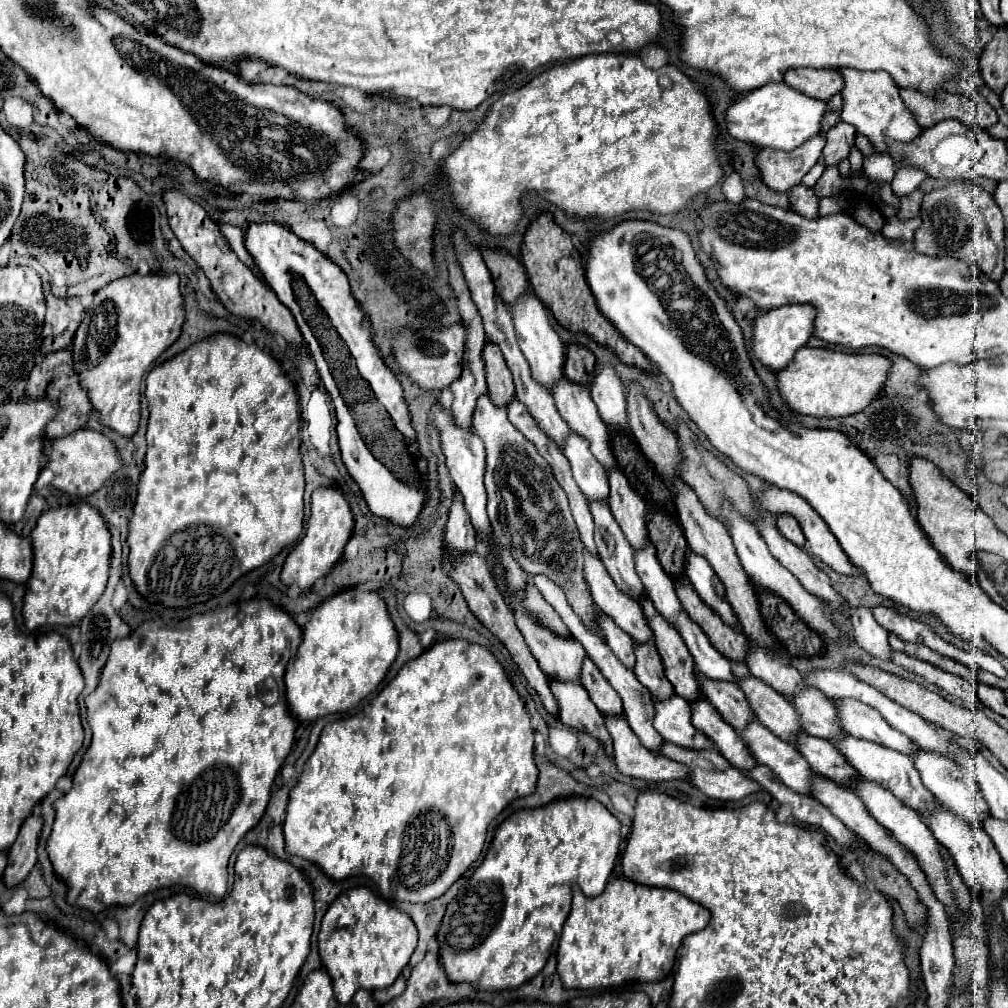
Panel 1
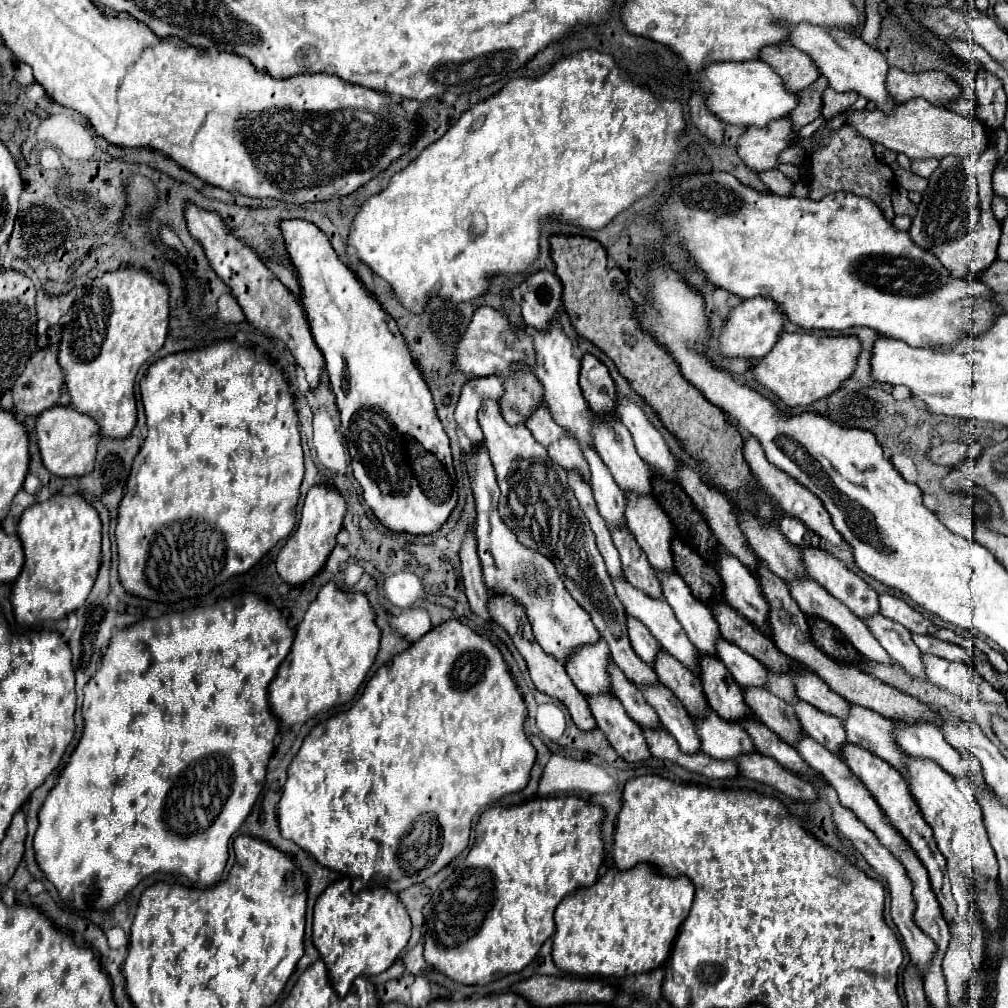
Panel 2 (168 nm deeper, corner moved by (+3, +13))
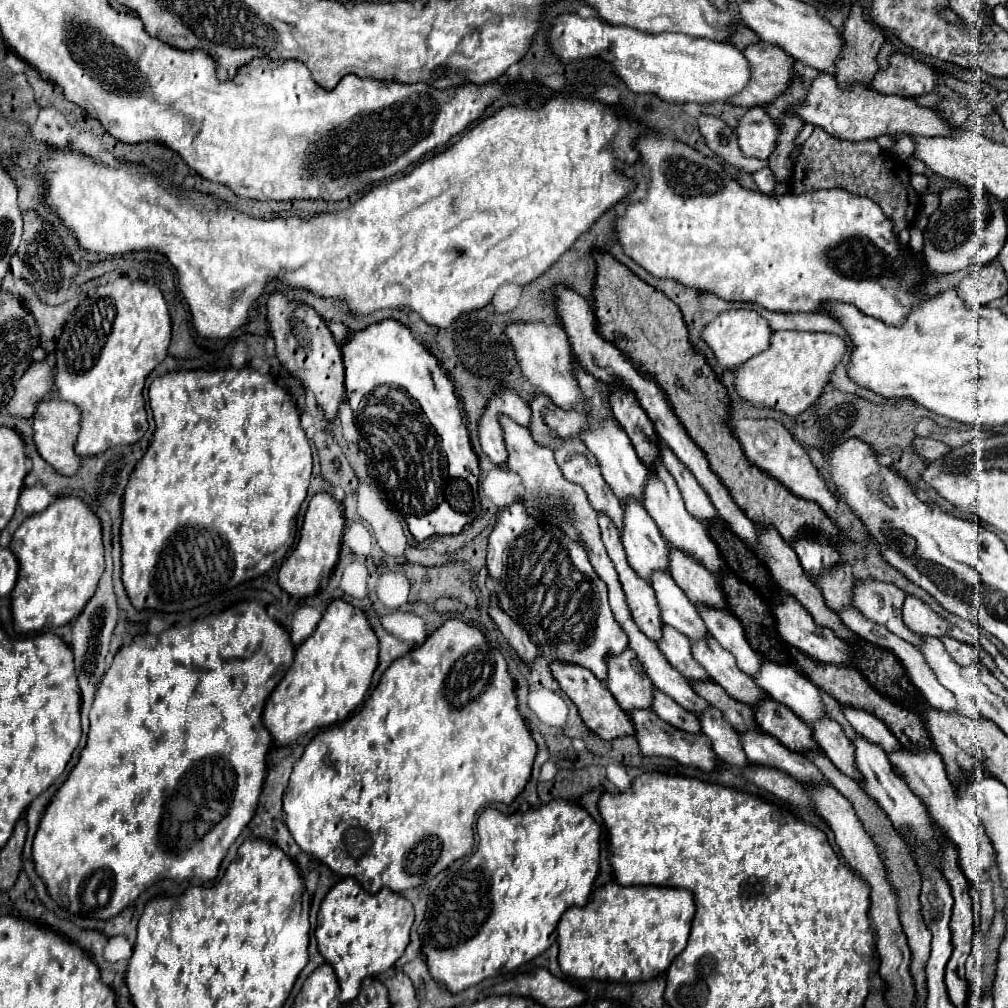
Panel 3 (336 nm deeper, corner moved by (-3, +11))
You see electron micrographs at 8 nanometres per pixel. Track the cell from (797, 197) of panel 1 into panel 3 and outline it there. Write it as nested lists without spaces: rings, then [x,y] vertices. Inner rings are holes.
[[[770,168],[758,170],[758,174],[754,174],[754,180],[756,180],[760,192],[764,192],[764,194],[772,194],[772,192],[774,192],[774,186],[776,186],[776,182],[778,182],[778,180],[774,178],[774,174],[772,174]]]

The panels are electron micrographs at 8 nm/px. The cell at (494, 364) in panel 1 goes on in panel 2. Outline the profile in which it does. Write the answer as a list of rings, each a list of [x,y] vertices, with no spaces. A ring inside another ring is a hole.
[[[516,372],[512,380],[504,380],[504,400],[500,400],[500,410],[504,412],[504,420],[508,420],[510,426],[526,424],[528,416],[544,406],[544,388],[540,380],[532,372]]]

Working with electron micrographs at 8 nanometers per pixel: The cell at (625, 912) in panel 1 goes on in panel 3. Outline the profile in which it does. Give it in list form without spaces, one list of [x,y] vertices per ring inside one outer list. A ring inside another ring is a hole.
[[[608,882],[592,892],[586,906],[568,908],[558,922],[558,962],[566,976],[572,978],[600,978],[600,980],[624,980],[644,982],[664,974],[670,962],[684,950],[690,924],[696,914],[694,894],[684,888],[668,886],[620,886]]]

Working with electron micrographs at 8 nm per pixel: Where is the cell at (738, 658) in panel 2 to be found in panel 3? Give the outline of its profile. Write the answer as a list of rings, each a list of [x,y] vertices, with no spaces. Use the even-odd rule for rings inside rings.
[[[762,662],[760,670],[752,678],[772,700],[794,710],[794,714],[798,714],[804,722],[814,722],[826,716],[820,690],[798,674],[794,666]]]

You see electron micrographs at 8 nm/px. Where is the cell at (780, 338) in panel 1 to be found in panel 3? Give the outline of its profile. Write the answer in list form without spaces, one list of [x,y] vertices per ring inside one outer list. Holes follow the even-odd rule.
[[[748,308],[728,310],[728,312],[718,314],[702,332],[704,342],[712,348],[718,364],[724,368],[738,368],[752,356],[768,350],[770,336],[772,336],[772,328],[770,328],[768,320],[764,316],[760,316],[756,310],[748,310]]]

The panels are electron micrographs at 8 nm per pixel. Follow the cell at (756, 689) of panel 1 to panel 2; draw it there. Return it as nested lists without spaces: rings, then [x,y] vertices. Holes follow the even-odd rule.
[[[798,702],[794,708],[800,716],[800,722],[804,724],[804,732],[840,756],[840,750],[848,744],[844,724],[836,716],[828,716],[808,702]]]

